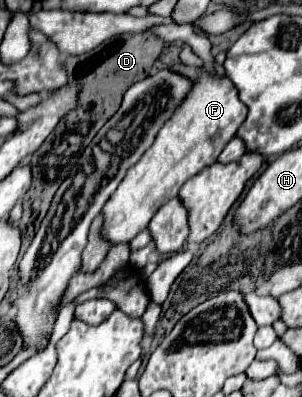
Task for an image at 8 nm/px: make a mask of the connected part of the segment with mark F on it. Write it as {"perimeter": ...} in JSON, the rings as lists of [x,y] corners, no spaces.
{"perimeter":[[[202,72],[194,78],[194,88],[190,88],[190,94],[186,94],[182,106],[174,110],[170,120],[158,132],[154,144],[142,154],[140,162],[128,170],[118,190],[104,204],[104,236],[110,242],[120,244],[130,242],[140,230],[144,230],[152,214],[174,198],[188,178],[216,162],[218,154],[246,120],[246,114],[248,110],[240,102],[230,78],[210,72]]]}

